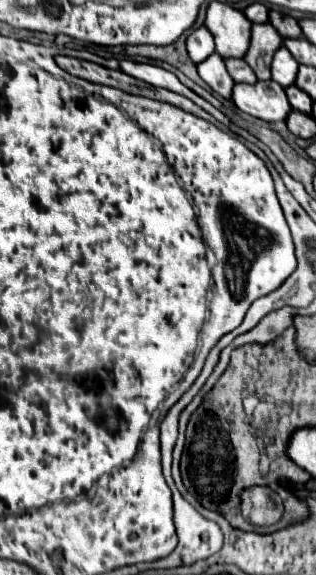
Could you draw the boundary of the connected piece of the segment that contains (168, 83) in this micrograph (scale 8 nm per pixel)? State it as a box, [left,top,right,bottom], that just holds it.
[102,58,195,96]

